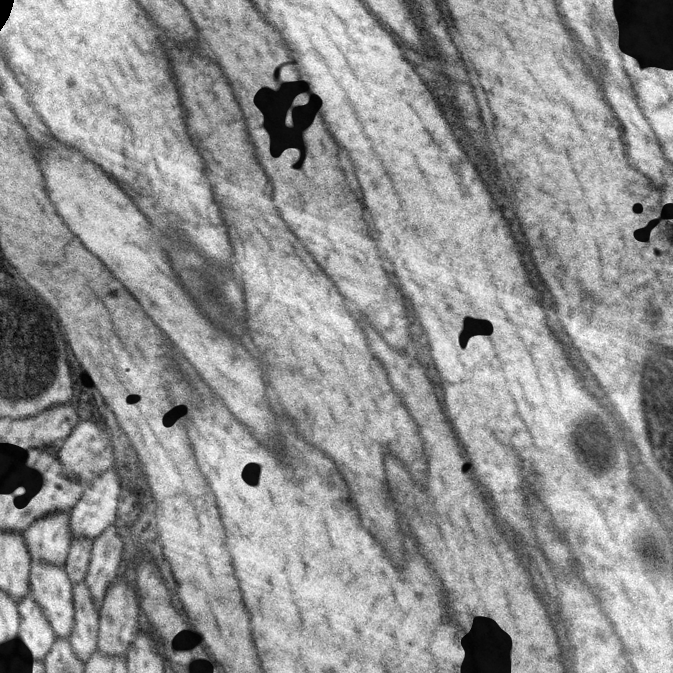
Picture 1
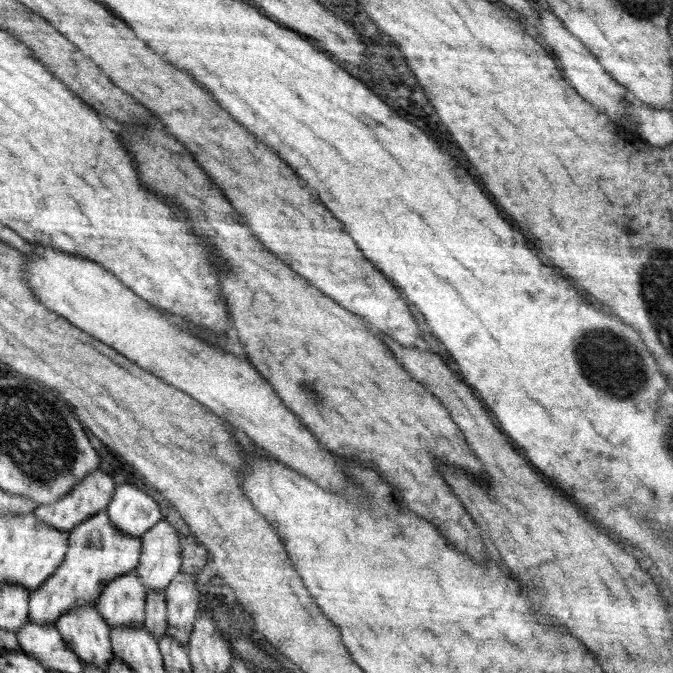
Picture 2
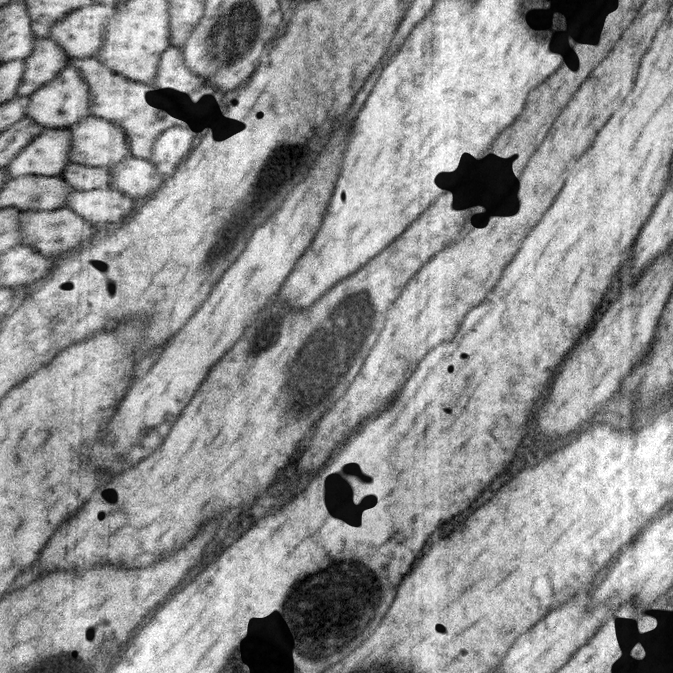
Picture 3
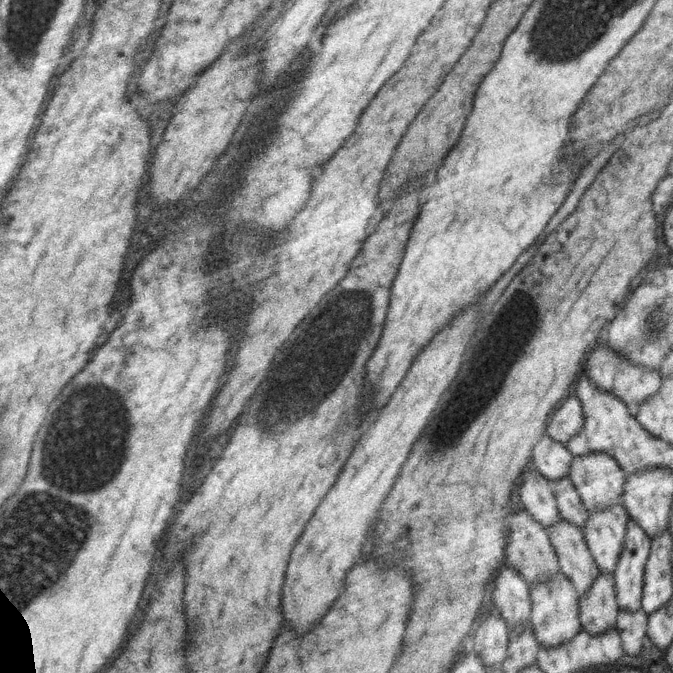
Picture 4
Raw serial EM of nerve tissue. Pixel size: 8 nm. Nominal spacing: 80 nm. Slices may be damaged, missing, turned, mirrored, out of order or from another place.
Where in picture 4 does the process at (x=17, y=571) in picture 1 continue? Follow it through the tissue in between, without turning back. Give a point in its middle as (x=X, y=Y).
(x=648, y=494)

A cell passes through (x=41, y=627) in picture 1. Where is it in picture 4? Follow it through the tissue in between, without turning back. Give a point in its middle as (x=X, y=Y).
(x=628, y=577)

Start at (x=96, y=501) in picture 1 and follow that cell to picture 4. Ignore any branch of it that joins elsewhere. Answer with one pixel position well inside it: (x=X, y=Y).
(x=552, y=460)

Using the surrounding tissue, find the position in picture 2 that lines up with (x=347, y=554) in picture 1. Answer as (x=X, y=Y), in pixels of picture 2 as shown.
(x=410, y=541)

